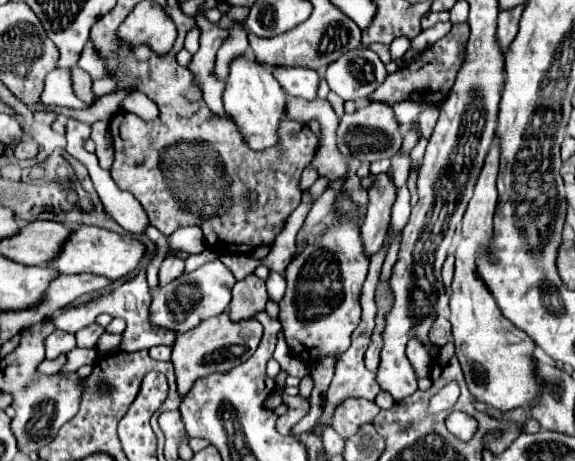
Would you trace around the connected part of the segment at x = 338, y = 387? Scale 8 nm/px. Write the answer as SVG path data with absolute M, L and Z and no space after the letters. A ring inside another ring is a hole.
M386 234L386 240L380 248L380 252L376 252L372 258L370 258L370 270L368 270L368 278L364 282L364 290L362 290L362 322L360 326L352 332L352 346L338 358L336 362L336 372L334 372L334 378L332 378L332 384L326 392L326 406L324 406L324 414L322 418L318 420L314 432L320 434L320 428L318 426L324 426L324 424L330 424L332 422L332 412L336 408L336 404L348 396L360 396L360 398L368 398L368 400L374 400L380 392L380 386L376 384L374 380L374 372L366 370L364 366L364 352L370 344L370 336L372 336L372 330L374 330L374 318L376 318L376 304L374 304L374 292L376 292L376 286L378 286L378 280L380 280L380 270L382 270L382 264L384 264L384 258L386 258L386 252L388 252L388 234Z

